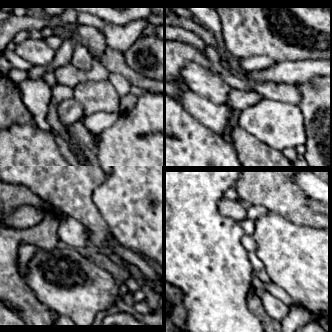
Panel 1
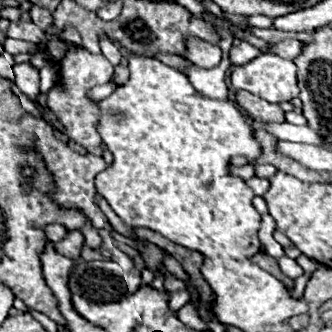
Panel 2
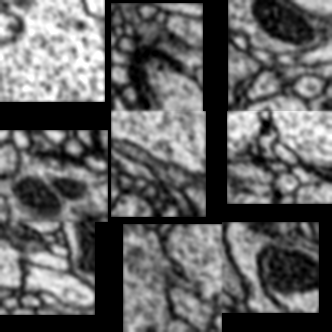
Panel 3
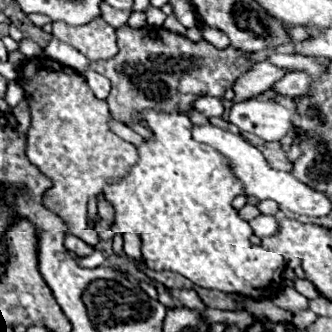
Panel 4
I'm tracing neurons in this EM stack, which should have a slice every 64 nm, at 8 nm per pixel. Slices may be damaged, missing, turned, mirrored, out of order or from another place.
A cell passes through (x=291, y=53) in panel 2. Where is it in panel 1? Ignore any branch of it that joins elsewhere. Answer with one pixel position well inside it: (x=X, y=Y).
(x=269, y=91)

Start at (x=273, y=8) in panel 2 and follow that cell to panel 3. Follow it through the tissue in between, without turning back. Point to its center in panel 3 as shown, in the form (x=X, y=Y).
(x=271, y=23)

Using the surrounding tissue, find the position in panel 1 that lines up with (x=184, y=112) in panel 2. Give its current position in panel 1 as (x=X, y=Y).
(x=189, y=147)

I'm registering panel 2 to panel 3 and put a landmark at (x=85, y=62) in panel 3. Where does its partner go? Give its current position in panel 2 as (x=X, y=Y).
(x=201, y=147)

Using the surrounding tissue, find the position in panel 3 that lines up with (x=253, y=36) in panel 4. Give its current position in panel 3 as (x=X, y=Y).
(x=275, y=33)

